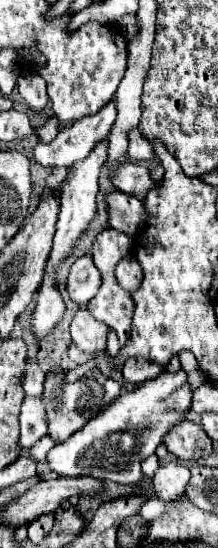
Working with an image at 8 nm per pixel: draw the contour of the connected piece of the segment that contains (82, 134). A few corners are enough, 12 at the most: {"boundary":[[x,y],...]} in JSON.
{"boundary":[[108,101],[98,113],[38,143],[44,167],[72,167],[106,139],[116,117]]}

